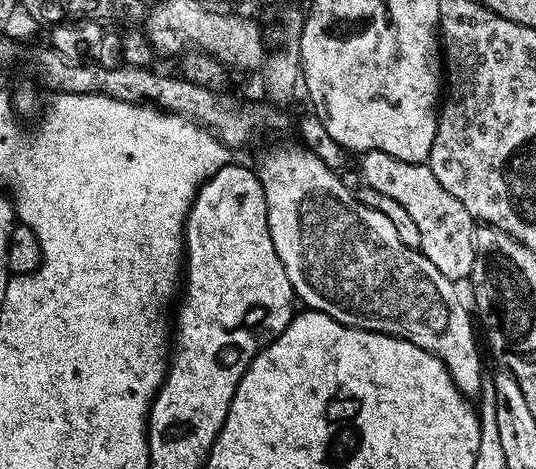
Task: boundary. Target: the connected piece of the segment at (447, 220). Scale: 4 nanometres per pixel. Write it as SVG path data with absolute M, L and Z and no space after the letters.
M371 149L359 158L360 166L358 172L360 178L374 191L382 191L382 195L387 195L389 199L395 199L402 208L410 214L410 219L414 219L414 224L418 227L418 235L422 235L422 243L419 250L454 283L460 280L471 278L474 259L476 258L476 244L474 235L477 226L474 218L442 183L438 183L438 178L434 171L430 171L427 163L415 165L406 163L402 159L394 159L394 155L386 155L386 151Z

